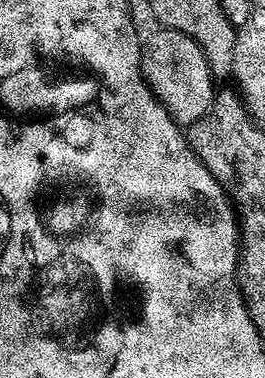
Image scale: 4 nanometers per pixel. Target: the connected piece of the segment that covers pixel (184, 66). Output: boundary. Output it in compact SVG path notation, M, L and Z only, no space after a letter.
M163 27L153 30L141 46L140 69L148 89L177 125L192 125L212 106L216 87L208 60L188 35Z

